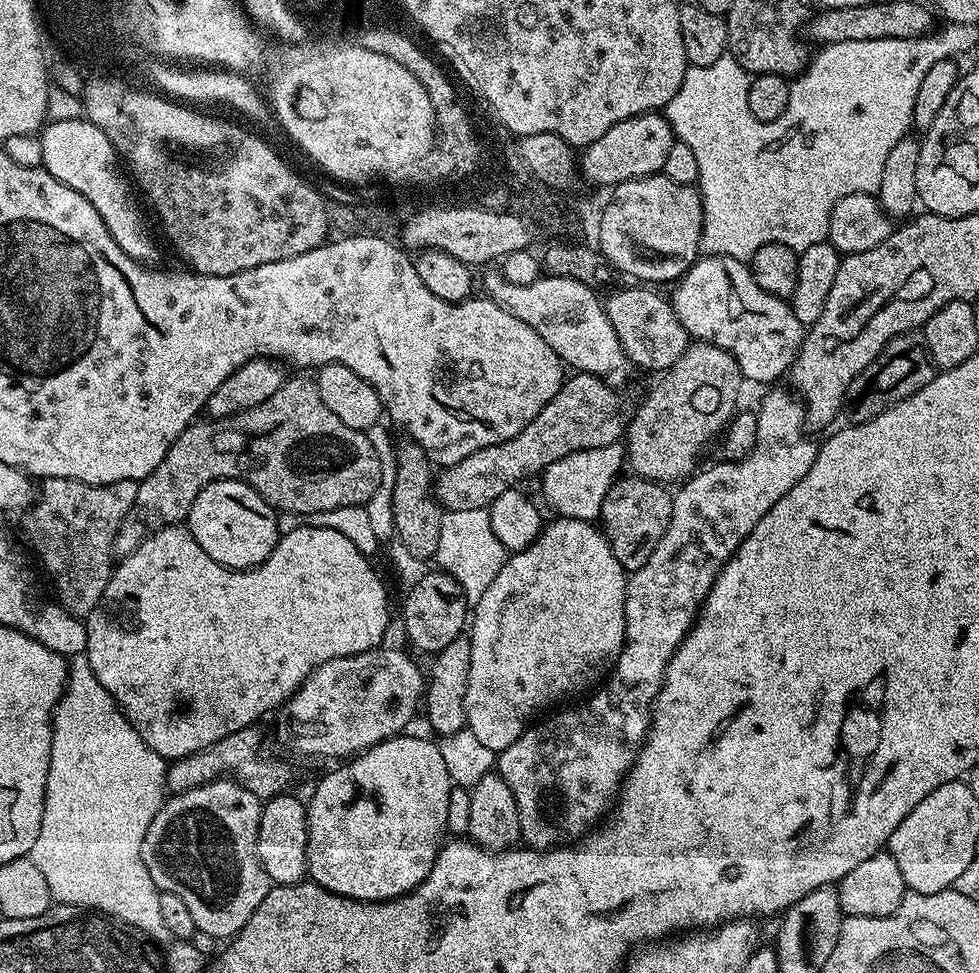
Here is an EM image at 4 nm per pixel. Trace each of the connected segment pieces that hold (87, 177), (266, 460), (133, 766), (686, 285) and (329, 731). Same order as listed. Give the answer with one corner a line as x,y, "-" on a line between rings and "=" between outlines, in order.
88,119
71,120
70,122
58,122
53,120
45,123
39,133
40,139
40,160
39,163
58,182
78,190
82,198
86,198
98,210
98,214
104,222
106,228
118,242
118,246
131,260
148,262
152,256
152,236
144,229
144,216
136,209
136,200
132,197
134,193
133,185
129,177
123,171
122,161
116,155
116,148
94,126
=
296,374
296,377
285,379
283,386
274,394
270,394
270,398
266,398
266,402
262,402
258,406
254,406
245,412
239,412
236,416
227,416
221,420
205,419
205,424
201,422
193,422
189,424
192,429
192,436
196,436
196,480
200,480
200,484
207,486
215,480
241,480
257,492
258,495
275,508
277,513
284,511
294,511
298,514
314,514
315,512
332,511
338,507
358,507
366,505
371,495
379,488
380,468
378,454
374,452
374,447
368,441
366,432
358,430
350,430
350,426
345,426
342,421
330,411
326,402
322,402
322,394
318,394
318,386
315,379
308,380
304,374
=
87,655
68,660
68,681
56,709
52,712
52,745
50,770
46,778
46,794
42,810
42,830
34,842
30,859
42,875
57,904
77,904
106,916
116,916
116,908
148,908
155,910
161,891
156,887
146,862
142,862
142,842
150,822
166,799
168,773
166,761
134,730
116,700
98,682
=
705,255
688,267
672,290
672,309
689,337
696,342
716,344
729,352
738,362
745,381
771,385
776,382
771,380
778,379
783,372
785,375
796,361
806,326
794,318
787,299
766,294
758,286
745,261
=
377,646
353,656
334,658
318,666
302,682
298,691
279,709
276,736
288,752
305,756
308,760
336,760
351,758
378,742
401,735
412,720
412,711
421,703
426,676
404,652
396,648

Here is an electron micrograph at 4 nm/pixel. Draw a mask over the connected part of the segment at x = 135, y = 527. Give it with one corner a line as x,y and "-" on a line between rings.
162,463
138,483
87,484
50,476
39,485
36,499
23,513
24,532
56,587
60,607
74,616
87,617
98,606
102,590
112,577
112,547
117,557
126,557
148,535
170,527
166,523
166,474
162,472
160,480
160,470

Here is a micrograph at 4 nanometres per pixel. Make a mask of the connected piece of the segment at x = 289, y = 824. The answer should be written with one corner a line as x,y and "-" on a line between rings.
292,795
271,796
260,809
256,853
273,885
298,884
308,876
308,809
303,799

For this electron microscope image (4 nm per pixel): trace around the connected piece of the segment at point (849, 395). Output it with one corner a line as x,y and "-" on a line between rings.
923,335
896,336
880,351
878,358
874,358
874,362
870,362
870,366
866,366
866,370
862,370
854,378
854,382
850,382
844,395
843,415
845,417
848,415
852,424
866,422
882,414
890,406
910,398
910,394
922,390
922,386
930,383
937,371

